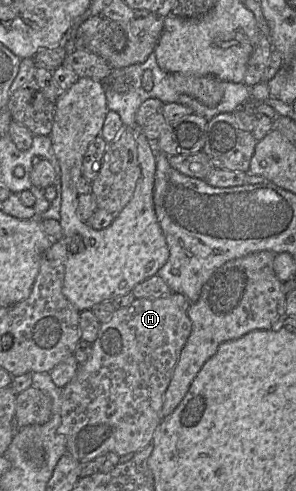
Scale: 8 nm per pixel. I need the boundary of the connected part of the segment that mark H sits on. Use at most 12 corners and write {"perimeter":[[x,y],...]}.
{"perimeter":[[182,294],[101,323],[62,388],[79,462],[151,443],[192,330]]}

